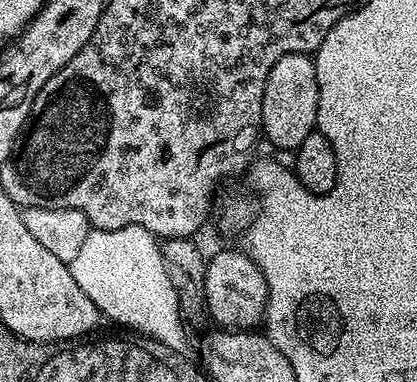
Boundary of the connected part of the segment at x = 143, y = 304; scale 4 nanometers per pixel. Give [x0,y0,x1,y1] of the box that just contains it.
[69,226,191,352]

